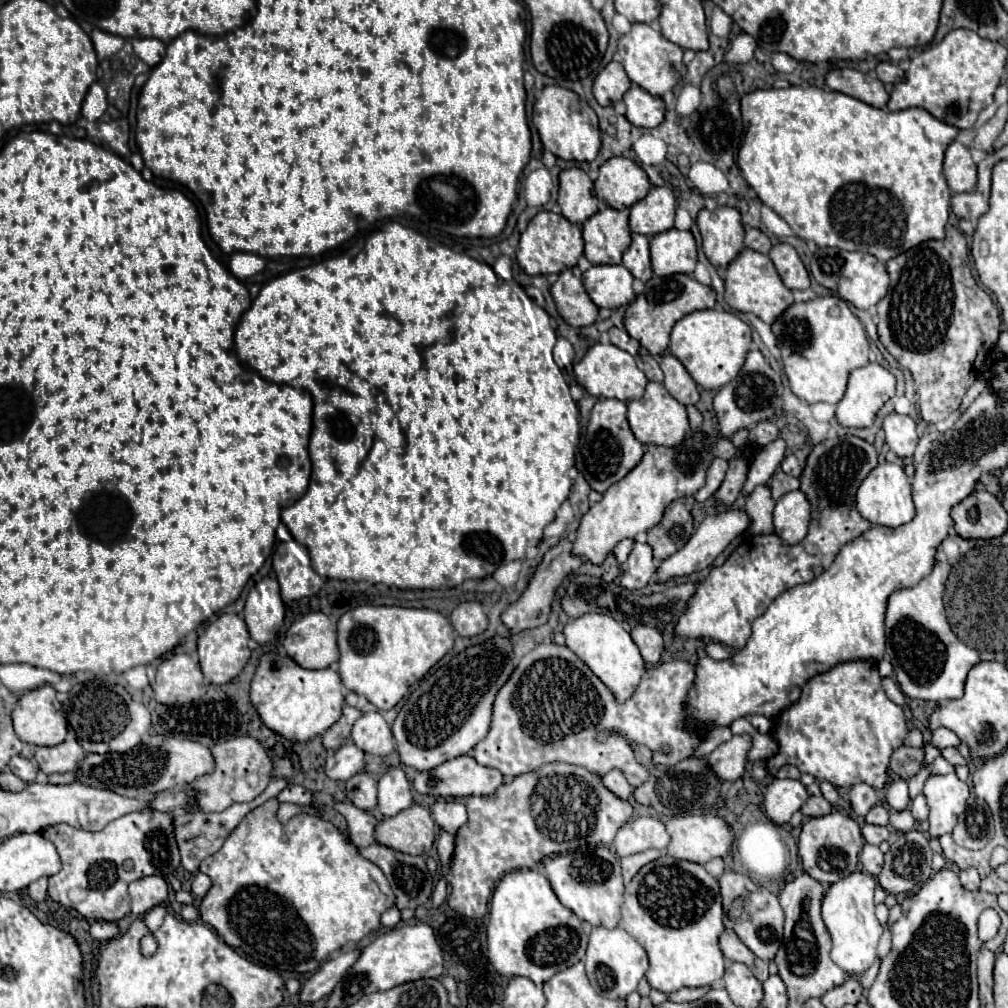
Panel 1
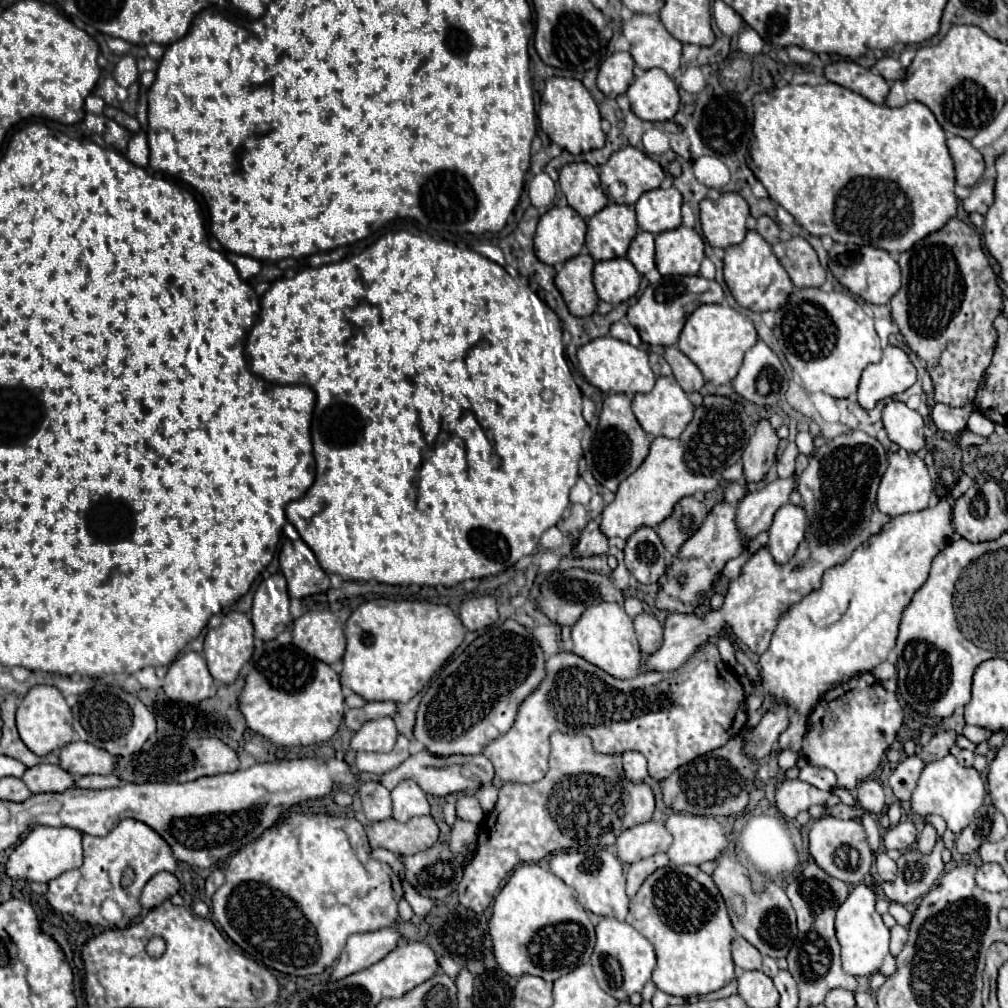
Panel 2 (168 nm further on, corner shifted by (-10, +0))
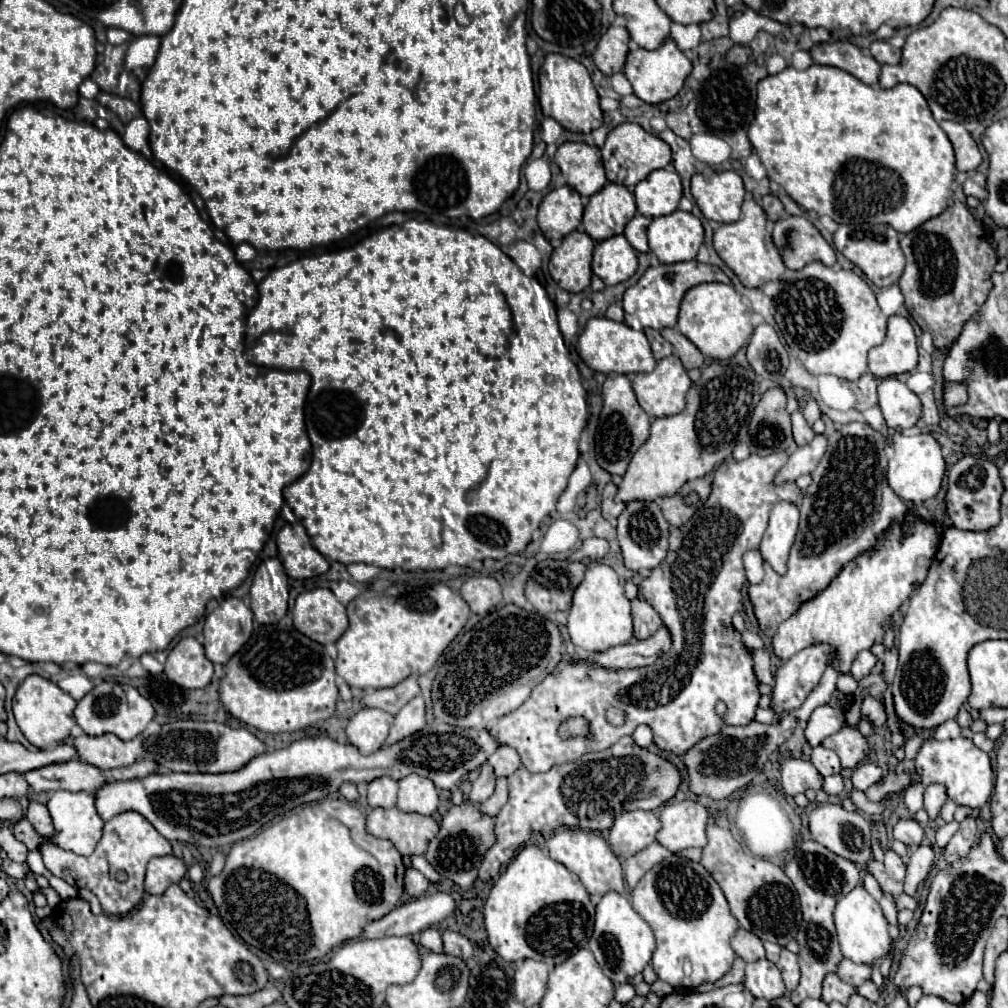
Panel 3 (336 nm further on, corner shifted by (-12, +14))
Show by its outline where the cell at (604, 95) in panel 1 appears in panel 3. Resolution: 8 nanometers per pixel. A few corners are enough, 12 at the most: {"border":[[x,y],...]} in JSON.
{"border":[[611,26],[601,36],[595,66],[605,76],[621,72],[629,32]]}

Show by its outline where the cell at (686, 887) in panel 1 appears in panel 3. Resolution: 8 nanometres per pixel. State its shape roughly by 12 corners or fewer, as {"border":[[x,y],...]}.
{"border":[[673,854],[631,892],[673,988],[717,982],[739,926],[699,862]]}

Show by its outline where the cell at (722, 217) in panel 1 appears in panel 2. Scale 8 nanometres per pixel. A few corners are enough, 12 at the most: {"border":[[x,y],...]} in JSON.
{"border":[[739,194],[705,198],[703,234],[713,248],[745,238],[749,206]]}

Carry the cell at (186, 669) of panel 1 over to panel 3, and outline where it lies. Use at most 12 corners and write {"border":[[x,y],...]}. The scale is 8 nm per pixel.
{"border":[[193,636],[165,660],[165,676],[181,688],[205,688],[213,664]]}

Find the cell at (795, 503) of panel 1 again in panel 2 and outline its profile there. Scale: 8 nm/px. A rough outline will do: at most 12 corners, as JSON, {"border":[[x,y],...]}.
{"border":[[801,506],[775,512],[765,548],[777,564],[793,558],[805,536]]}

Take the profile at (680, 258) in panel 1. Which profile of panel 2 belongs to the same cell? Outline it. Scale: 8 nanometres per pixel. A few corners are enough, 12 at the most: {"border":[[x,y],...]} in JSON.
{"border":[[679,226],[655,236],[661,276],[697,274],[703,240]]}

